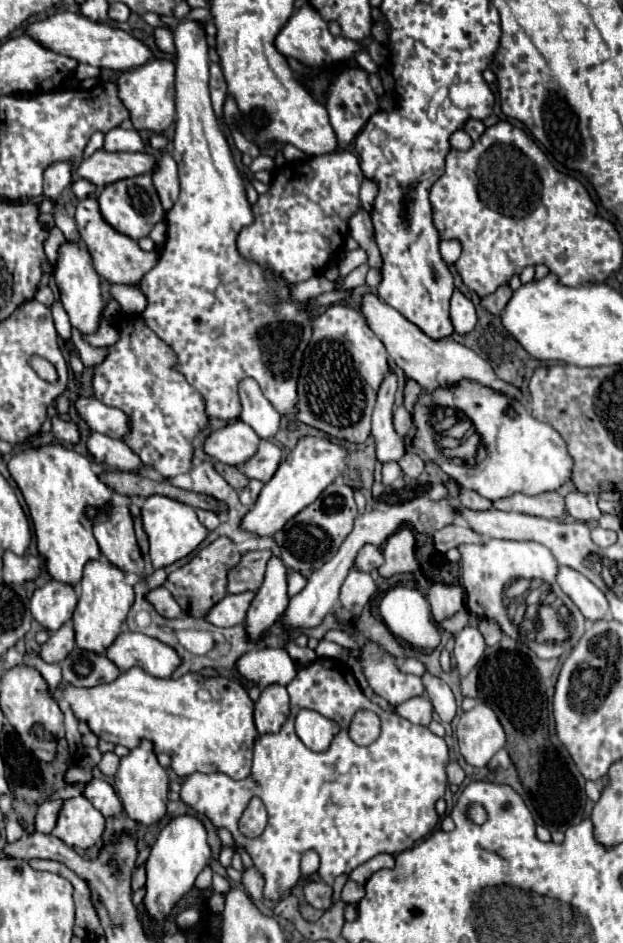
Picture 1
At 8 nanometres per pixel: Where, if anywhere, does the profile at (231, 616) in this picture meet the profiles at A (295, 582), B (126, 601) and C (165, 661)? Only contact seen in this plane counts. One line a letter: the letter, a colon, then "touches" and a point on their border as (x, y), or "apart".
A: apart
B: apart
C: apart

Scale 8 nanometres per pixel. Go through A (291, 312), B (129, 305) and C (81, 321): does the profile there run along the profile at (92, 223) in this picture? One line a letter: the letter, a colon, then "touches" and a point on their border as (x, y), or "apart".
A: touches (151, 268)
B: touches (121, 284)
C: touches (91, 259)

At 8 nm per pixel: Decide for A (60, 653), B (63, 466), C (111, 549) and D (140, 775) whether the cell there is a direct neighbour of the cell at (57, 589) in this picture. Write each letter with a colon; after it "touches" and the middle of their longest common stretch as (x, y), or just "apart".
A: touches (60, 627)
B: touches (64, 582)
C: apart
D: apart

